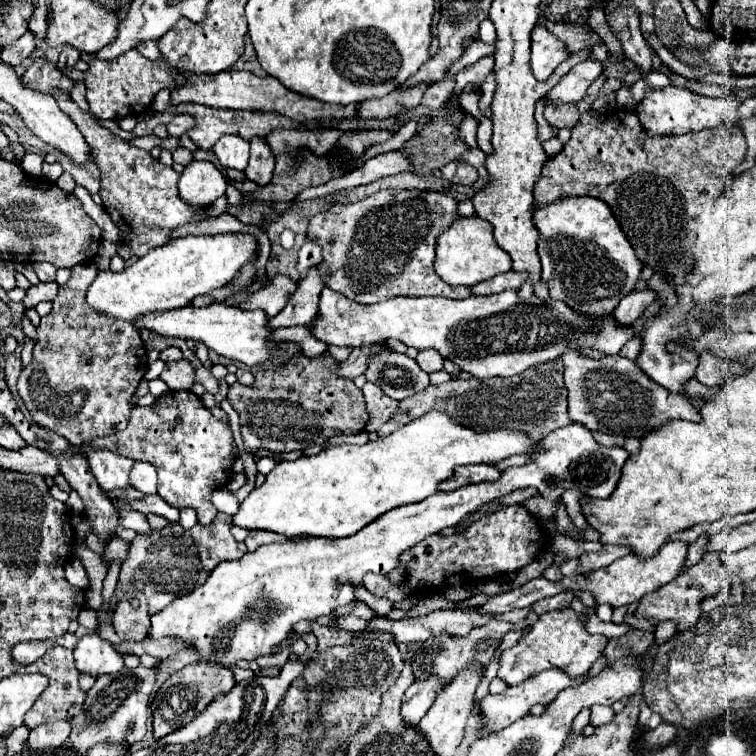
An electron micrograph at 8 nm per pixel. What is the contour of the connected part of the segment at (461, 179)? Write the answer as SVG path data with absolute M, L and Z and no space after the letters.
M458 160L458 170L456 170L456 174L454 174L454 184L464 184L464 186L470 186L470 184L474 184L478 180L478 172L476 172L476 168L474 166L470 166L468 162L462 162L462 160Z

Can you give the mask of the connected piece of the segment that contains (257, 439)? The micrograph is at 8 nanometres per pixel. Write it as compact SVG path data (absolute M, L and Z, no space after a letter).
M302 352L294 354L294 364L288 362L276 370L262 370L256 374L256 382L252 388L242 386L234 382L228 388L228 402L232 408L240 414L240 428L244 438L244 450L248 454L254 454L256 450L272 450L272 452L292 452L292 450L304 450L310 444L326 444L328 438L334 434L358 434L368 424L368 412L366 402L362 396L362 390L354 386L350 378L342 378L336 374L338 362L324 352L318 358L308 358Z

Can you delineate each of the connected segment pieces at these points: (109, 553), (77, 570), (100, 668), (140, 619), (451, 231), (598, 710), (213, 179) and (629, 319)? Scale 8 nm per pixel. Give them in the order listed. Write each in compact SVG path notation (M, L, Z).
M114 537L103 554L105 555L105 563L111 565L113 562L119 561L123 564L128 558L130 544L130 542L125 541L120 537Z
M70 560L66 562L64 566L64 576L70 584L78 586L78 588L88 588L88 576L86 576L86 570L84 566L78 562L78 560Z
M96 632L78 640L74 648L74 664L80 674L90 674L94 678L102 674L118 674L124 668L122 656Z
M141 591L132 593L139 594L138 608L132 608L127 598L122 599L117 604L112 624L122 640L144 640L146 638L144 632L148 632L148 624L150 624L148 604Z
M478 216L456 218L454 224L436 238L434 270L450 286L470 286L508 272L510 266L512 260L508 260L508 254L492 240L492 226Z
M594 706L592 712L590 712L590 724L602 726L602 724L612 720L612 714L614 714L614 710L610 706Z
M192 160L178 182L180 198L192 208L208 208L226 192L226 178L212 162Z
M640 290L640 292L630 292L628 296L624 296L624 300L620 300L620 304L614 310L614 320L620 326L632 326L642 312L656 300L656 294L652 290Z

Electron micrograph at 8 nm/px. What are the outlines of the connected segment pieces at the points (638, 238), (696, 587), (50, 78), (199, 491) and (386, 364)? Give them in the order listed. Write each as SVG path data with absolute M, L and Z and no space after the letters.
M612 110L606 120L598 120L584 112L578 124L572 128L570 142L562 148L560 154L552 156L544 168L540 180L534 184L534 204L544 206L560 196L594 196L604 200L614 218L618 222L626 220L628 224L628 240L636 252L636 258L652 268L654 274L668 276L668 282L678 288L686 284L686 274L694 266L694 242L696 242L696 226L700 214L710 208L712 200L726 190L728 182L734 176L734 170L746 158L746 140L740 126L716 126L700 132L688 132L682 136L648 136L634 112L630 110Z
M708 552L702 556L702 560L688 568L684 574L680 574L678 578L674 578L670 584L650 592L648 596L644 596L634 612L636 618L646 618L646 620L656 620L656 622L664 622L664 620L672 620L676 622L678 634L686 632L686 630L696 630L696 622L702 616L700 610L700 602L704 598L716 596L716 594L730 594L732 592L732 578L726 572L726 568L720 564L720 558L716 552Z
M40 58L36 62L32 62L32 66L26 70L26 74L22 76L22 84L44 92L44 94L54 94L56 90L62 90L66 94L70 94L70 90L74 88L74 80L70 80L68 76L56 72L56 64Z
M170 390L156 398L152 406L134 406L128 428L104 438L94 438L68 452L86 456L88 450L104 448L136 462L150 462L158 472L158 494L170 506L194 508L198 522L212 524L218 510L212 504L212 492L224 488L232 478L234 438L230 426L214 418L202 400L190 390Z
M380 348L372 354L366 378L394 400L404 400L430 386L428 374L420 370L416 360L406 354L390 352L388 348Z

